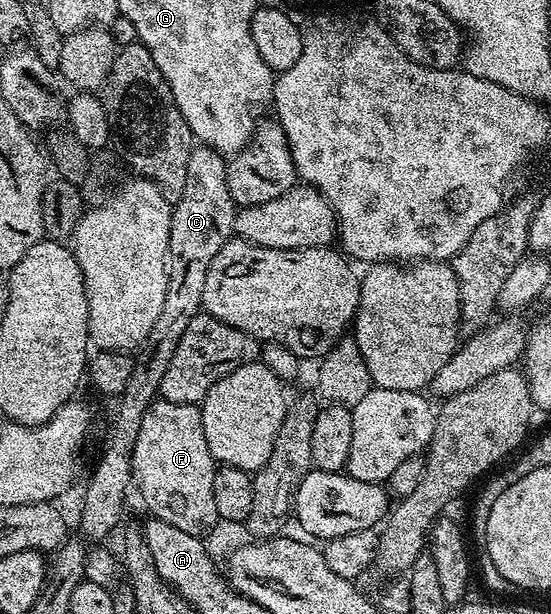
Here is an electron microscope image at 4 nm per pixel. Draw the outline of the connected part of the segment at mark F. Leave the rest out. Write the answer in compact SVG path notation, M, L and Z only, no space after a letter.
M162 399L149 404L134 442L132 475L135 487L140 487L140 496L155 519L170 522L170 526L178 526L178 530L186 530L186 534L203 537L204 532L218 524L214 510L214 474L217 467L216 460L206 446L206 430L202 430L202 414L197 405Z

